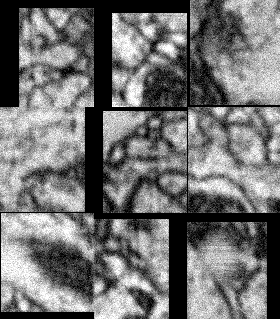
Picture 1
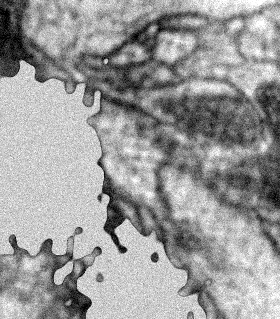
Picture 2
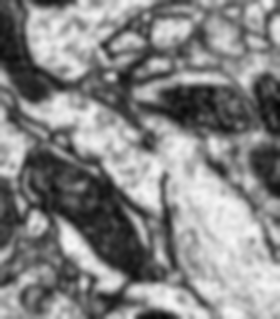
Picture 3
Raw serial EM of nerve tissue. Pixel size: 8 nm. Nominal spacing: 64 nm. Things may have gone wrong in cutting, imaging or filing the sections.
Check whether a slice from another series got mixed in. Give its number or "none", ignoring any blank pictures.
none

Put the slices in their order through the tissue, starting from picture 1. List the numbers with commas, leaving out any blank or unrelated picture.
1, 3, 2

